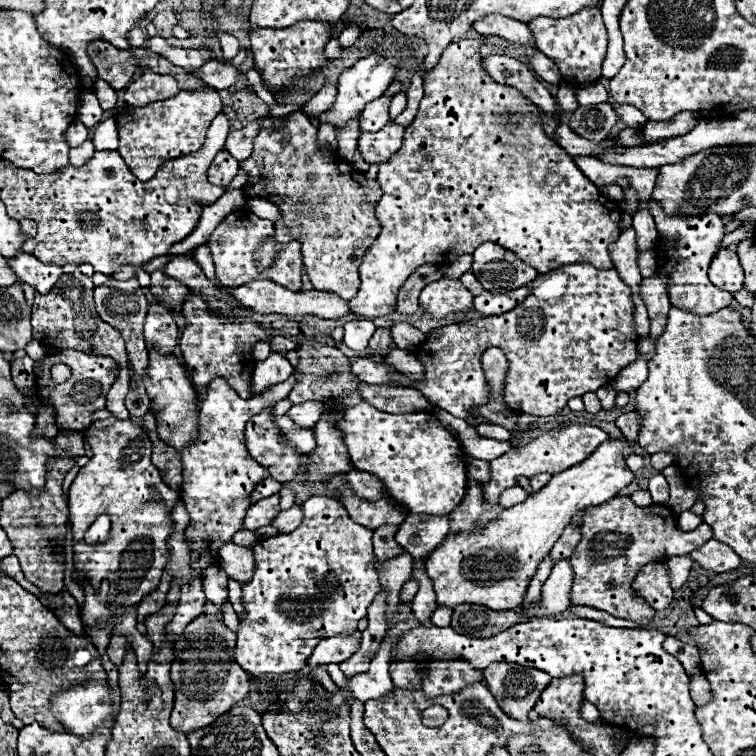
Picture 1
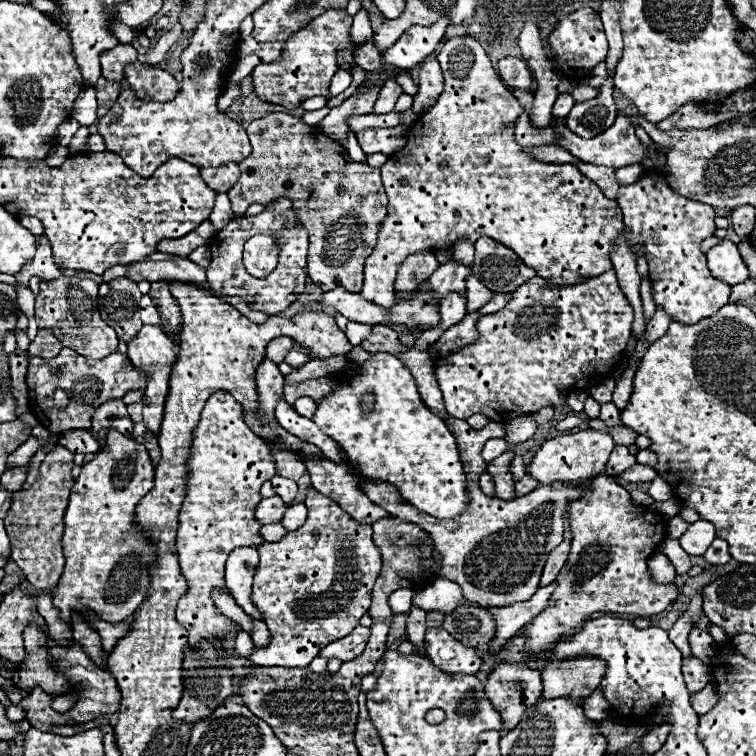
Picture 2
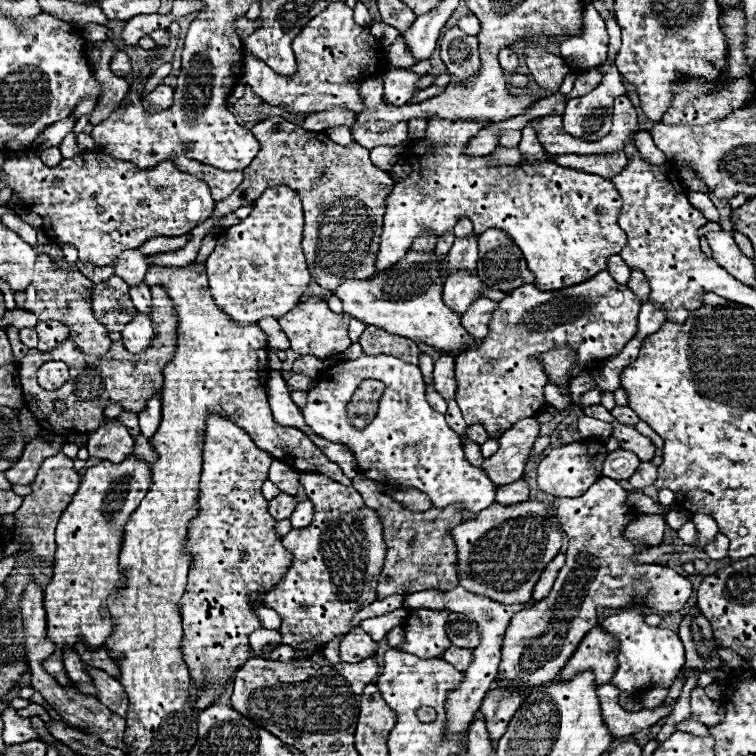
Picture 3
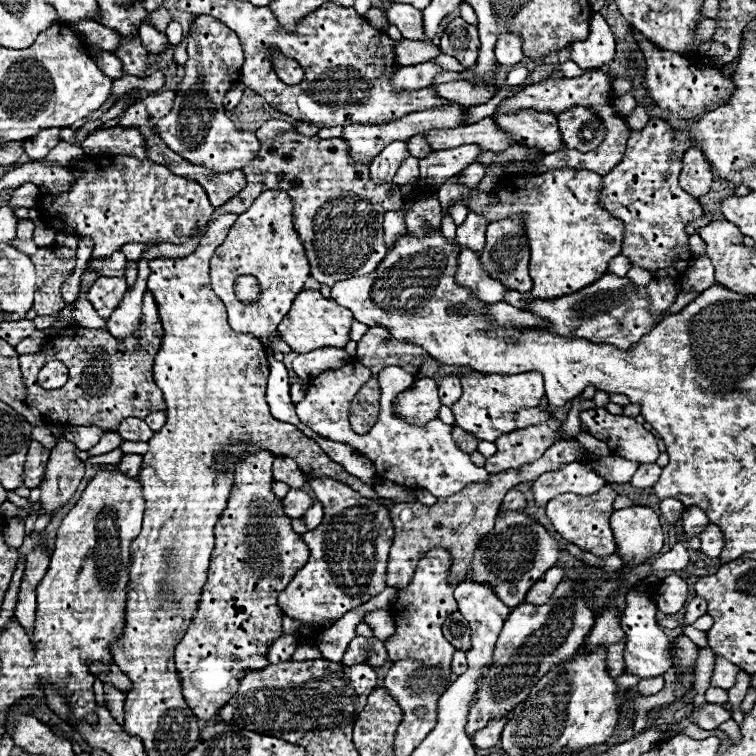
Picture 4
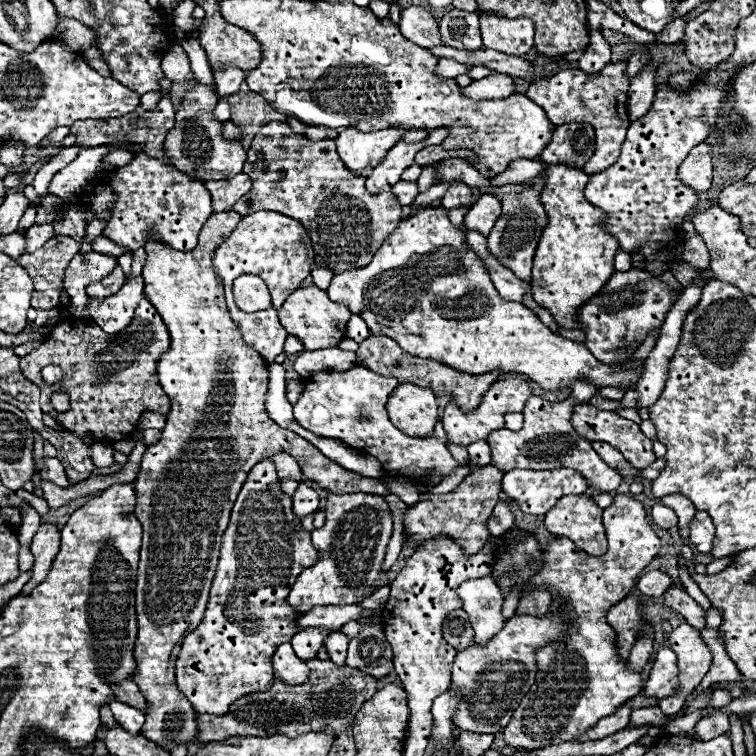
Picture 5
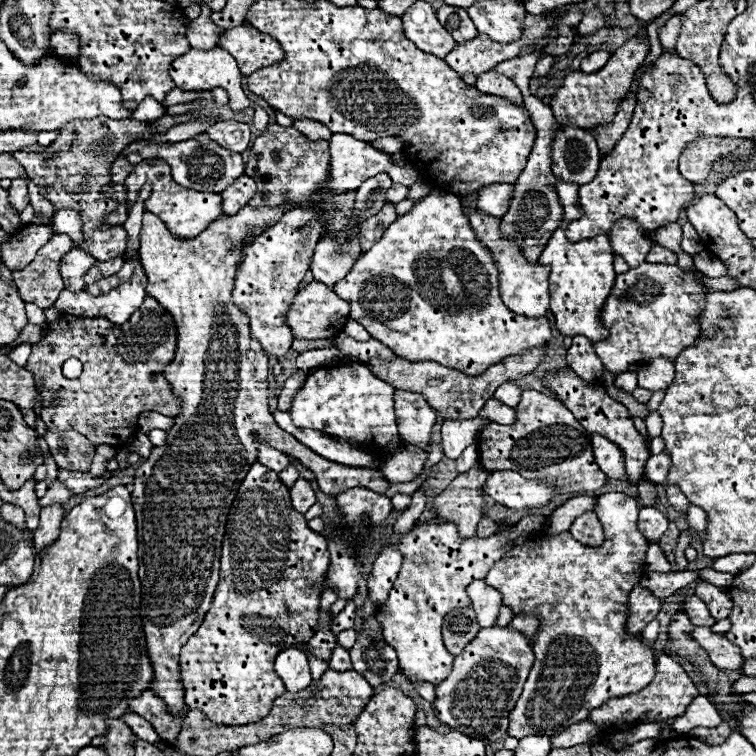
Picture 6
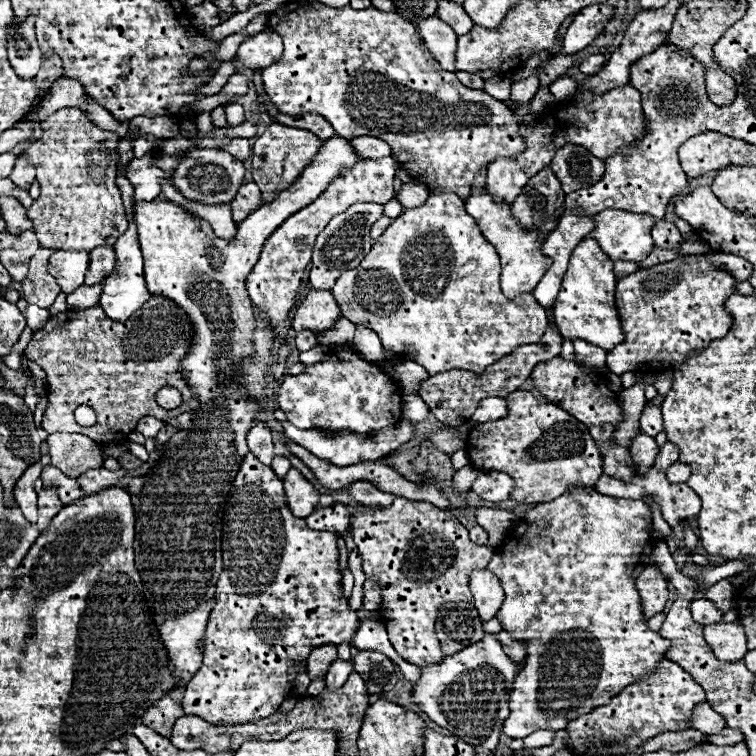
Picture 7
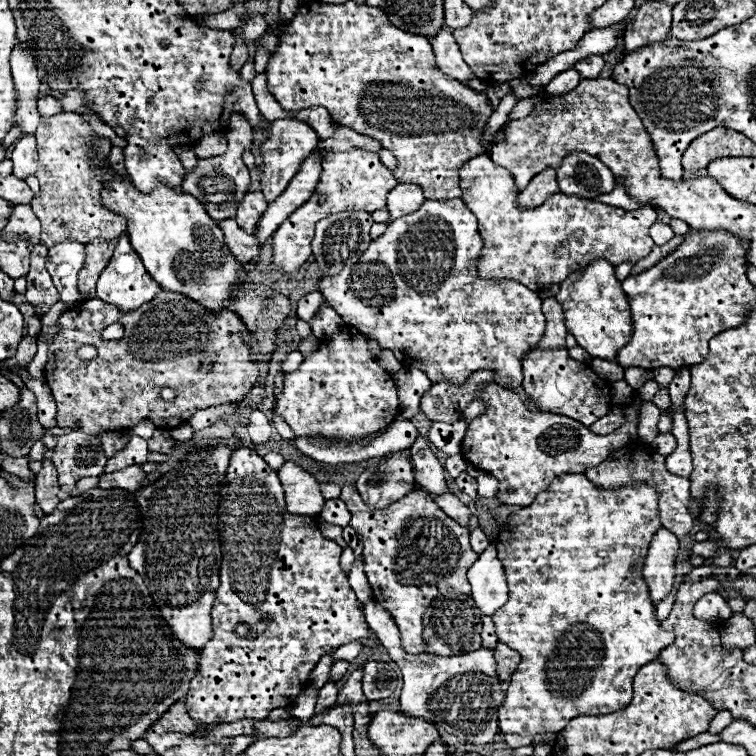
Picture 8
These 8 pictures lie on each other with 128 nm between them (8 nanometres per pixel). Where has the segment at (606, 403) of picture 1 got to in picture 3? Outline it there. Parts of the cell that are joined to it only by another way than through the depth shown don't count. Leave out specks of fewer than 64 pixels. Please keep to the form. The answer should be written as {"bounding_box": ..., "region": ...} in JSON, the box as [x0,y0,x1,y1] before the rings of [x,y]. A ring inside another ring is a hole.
{"bounding_box":[578,406,638,438],"region":[[[614,406],[614,408],[610,410],[610,414],[612,414],[612,418],[614,418],[616,422],[620,422],[620,424],[624,424],[624,426],[634,426],[634,424],[638,422],[638,416],[636,416],[628,406]],[[582,416],[578,420],[578,432],[582,438],[608,438],[612,434],[612,424]]]}

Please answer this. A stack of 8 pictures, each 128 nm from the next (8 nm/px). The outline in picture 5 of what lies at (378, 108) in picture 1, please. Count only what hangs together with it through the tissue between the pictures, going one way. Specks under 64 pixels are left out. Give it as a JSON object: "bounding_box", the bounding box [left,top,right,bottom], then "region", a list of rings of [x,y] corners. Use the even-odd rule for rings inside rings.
{"bounding_box":[434,58,470,78],"region":[[[438,58],[438,64],[436,64],[434,72],[440,74],[440,76],[444,76],[444,78],[454,78],[454,76],[466,74],[468,68],[470,68],[468,64],[460,64],[454,58]]]}

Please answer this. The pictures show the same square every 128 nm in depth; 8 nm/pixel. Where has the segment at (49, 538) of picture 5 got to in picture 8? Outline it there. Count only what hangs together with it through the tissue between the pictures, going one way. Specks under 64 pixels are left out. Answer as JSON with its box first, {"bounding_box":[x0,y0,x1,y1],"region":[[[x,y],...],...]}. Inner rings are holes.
{"bounding_box":[36,460,62,514],"region":[[[44,460],[42,466],[44,468],[36,474],[36,504],[42,508],[44,514],[52,514],[62,494],[60,494],[54,464],[50,460]]]}

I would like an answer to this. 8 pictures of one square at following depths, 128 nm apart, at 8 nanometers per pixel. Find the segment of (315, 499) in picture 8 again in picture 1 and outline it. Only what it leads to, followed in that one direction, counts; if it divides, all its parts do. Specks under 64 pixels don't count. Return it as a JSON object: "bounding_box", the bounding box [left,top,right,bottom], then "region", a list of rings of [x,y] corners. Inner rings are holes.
{"bounding_box":[242,494,280,530],"region":[[[272,494],[268,498],[262,498],[262,500],[254,502],[248,508],[248,514],[244,518],[242,530],[256,530],[256,528],[268,526],[272,522],[272,518],[280,512],[278,502],[280,502],[280,494]]]}

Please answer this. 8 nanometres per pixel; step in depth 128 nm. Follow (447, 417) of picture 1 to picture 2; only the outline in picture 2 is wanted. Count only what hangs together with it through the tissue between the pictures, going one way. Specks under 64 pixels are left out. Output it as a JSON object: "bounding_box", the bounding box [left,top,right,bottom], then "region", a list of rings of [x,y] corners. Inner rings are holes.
{"bounding_box":[482,438,508,462],"region":[[[492,438],[484,444],[482,458],[484,462],[492,462],[492,458],[498,458],[500,454],[504,454],[504,450],[508,450],[508,442],[504,438]]]}

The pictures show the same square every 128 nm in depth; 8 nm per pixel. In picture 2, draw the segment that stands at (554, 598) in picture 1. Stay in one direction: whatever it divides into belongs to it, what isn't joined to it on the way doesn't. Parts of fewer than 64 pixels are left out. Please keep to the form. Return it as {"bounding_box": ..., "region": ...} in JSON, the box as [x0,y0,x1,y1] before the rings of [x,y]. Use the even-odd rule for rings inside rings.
{"bounding_box":[488,582,558,650],"region":[[[552,582],[548,586],[540,586],[536,590],[536,594],[530,600],[526,600],[526,602],[516,602],[516,604],[504,606],[504,608],[488,608],[492,614],[496,614],[494,620],[498,624],[496,636],[492,638],[492,642],[488,646],[492,646],[492,650],[498,650],[522,626],[532,622],[532,618],[536,618],[536,614],[546,610],[556,586],[558,586],[558,582]]]}

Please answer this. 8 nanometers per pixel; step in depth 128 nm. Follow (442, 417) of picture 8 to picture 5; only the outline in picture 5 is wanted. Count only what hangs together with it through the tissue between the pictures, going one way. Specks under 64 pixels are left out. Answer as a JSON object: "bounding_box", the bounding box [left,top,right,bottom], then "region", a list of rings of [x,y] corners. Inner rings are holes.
{"bounding_box":[356,334,500,410],"region":[[[370,334],[362,344],[360,348],[356,350],[356,364],[358,366],[364,366],[376,374],[382,374],[382,376],[396,376],[400,384],[416,384],[416,386],[428,386],[430,390],[434,390],[434,394],[440,394],[440,392],[448,392],[450,400],[452,402],[458,402],[458,406],[462,410],[472,410],[474,406],[478,406],[482,394],[492,386],[492,382],[496,382],[500,378],[500,370],[492,370],[488,374],[482,374],[482,376],[470,376],[470,374],[464,374],[464,372],[458,372],[454,368],[448,368],[436,360],[428,360],[428,358],[416,358],[416,356],[410,356],[406,354],[404,350],[400,350],[400,346],[388,338],[388,336],[382,336],[382,334]]]}

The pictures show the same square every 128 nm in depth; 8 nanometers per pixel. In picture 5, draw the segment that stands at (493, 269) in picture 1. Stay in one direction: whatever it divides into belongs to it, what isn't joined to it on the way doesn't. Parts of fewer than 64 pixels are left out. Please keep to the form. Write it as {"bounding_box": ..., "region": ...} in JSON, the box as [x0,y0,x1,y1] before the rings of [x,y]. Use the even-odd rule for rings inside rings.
{"bounding_box":[486,172,546,280],"region":[[[544,172],[524,184],[506,184],[506,186],[488,186],[486,192],[492,192],[502,202],[502,216],[496,220],[490,236],[488,236],[488,250],[496,256],[496,260],[512,270],[520,280],[530,280],[530,268],[534,250],[538,246],[538,240],[542,236],[542,230],[546,226],[546,214],[540,206],[540,190],[544,186]]]}

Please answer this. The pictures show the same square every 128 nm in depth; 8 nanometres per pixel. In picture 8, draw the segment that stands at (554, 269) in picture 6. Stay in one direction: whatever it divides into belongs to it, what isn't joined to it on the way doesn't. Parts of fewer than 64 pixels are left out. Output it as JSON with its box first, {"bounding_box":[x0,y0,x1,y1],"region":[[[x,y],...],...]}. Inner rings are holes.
{"bounding_box":[556,258,632,360],"region":[[[598,258],[590,262],[584,270],[572,272],[560,284],[556,300],[562,304],[568,332],[578,340],[578,346],[582,346],[592,358],[614,360],[620,346],[628,344],[628,338],[632,336],[628,298],[624,296],[620,280],[616,280],[614,276],[614,266],[608,260]]]}

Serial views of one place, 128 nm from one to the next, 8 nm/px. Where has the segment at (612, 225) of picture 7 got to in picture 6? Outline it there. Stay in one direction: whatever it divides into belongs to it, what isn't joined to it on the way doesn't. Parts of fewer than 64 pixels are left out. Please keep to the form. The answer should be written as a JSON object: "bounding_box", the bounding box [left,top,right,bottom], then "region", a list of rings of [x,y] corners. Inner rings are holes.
{"bounding_box":[608,218,652,268],"region":[[[622,218],[608,236],[612,252],[616,256],[622,256],[630,268],[640,266],[652,248],[652,240],[646,236],[646,232],[628,218]]]}

